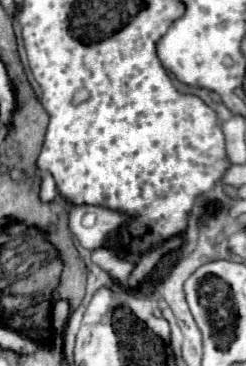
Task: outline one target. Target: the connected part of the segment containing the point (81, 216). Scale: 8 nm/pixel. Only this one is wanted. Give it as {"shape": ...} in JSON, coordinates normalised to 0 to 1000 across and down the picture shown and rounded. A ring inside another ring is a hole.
{"shape":[[[297,560],[280,577],[280,626],[346,680],[411,675],[427,664],[435,642],[467,637],[516,604],[524,604],[516,587],[492,587],[492,582],[427,571],[427,566],[386,566],[386,560]]]}

